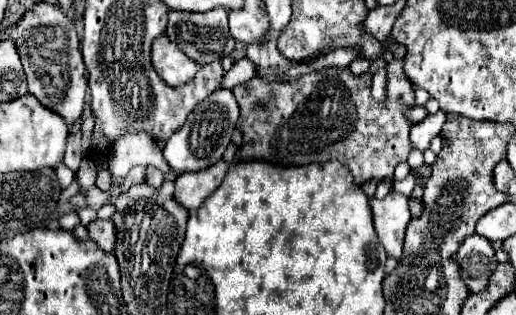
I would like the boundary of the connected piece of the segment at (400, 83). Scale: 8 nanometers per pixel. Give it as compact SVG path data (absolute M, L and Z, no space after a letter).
M326 67L322 71L312 71L304 77L298 77L296 81L286 83L252 79L244 85L234 87L232 93L240 105L240 121L236 123L236 129L240 129L244 137L242 149L236 159L262 159L276 165L304 165L338 159L352 171L356 185L362 185L370 179L382 181L386 177L392 177L394 167L406 161L408 153L412 151L408 139L412 123L404 117L404 107L414 105L414 93L410 81L404 77L404 69L386 69L388 101L374 101L370 95L370 87L370 71L354 75L348 67Z

